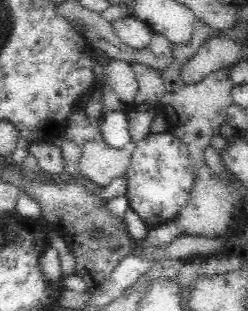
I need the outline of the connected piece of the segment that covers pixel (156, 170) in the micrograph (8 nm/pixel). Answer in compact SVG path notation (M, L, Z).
M170 132L150 134L138 140L126 168L127 201L149 228L174 220L189 200L195 184L194 162L188 148Z

